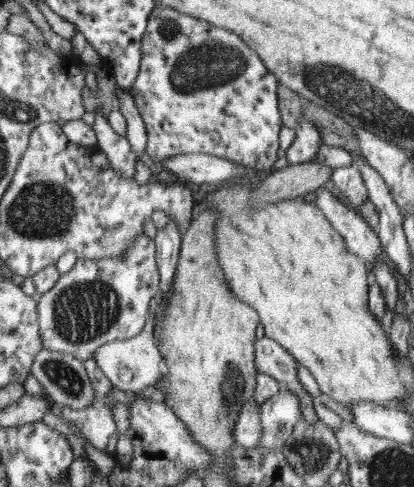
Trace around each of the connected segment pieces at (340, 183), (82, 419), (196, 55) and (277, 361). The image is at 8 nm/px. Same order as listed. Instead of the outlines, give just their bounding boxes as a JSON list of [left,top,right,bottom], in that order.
[[331,165,369,207],[60,357,118,453],[130,5,283,172],[256,336,318,422]]

